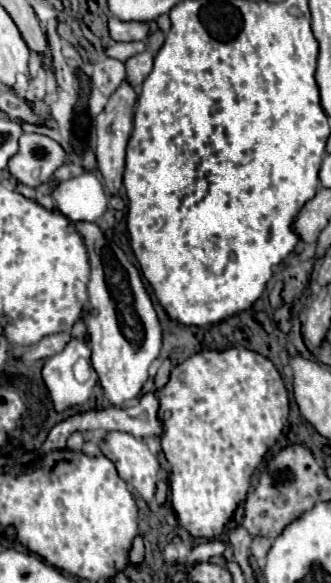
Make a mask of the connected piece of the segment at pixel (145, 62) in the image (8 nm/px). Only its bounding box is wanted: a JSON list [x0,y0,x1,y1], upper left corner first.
[126,51,154,91]

